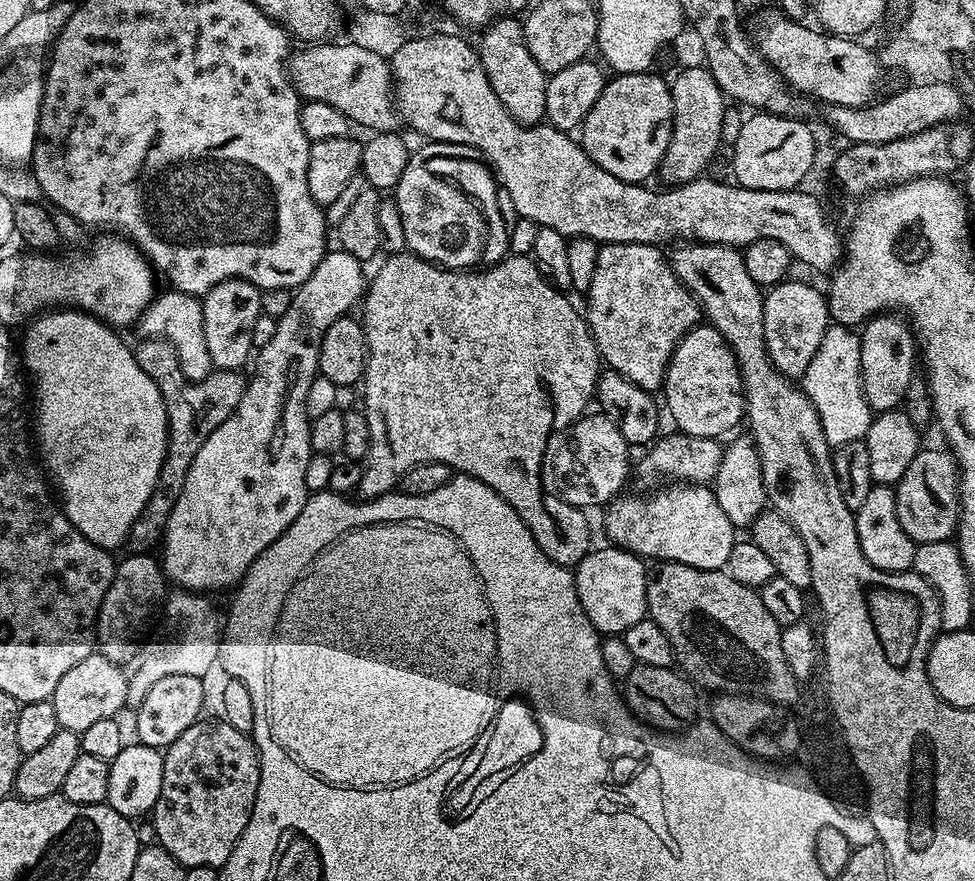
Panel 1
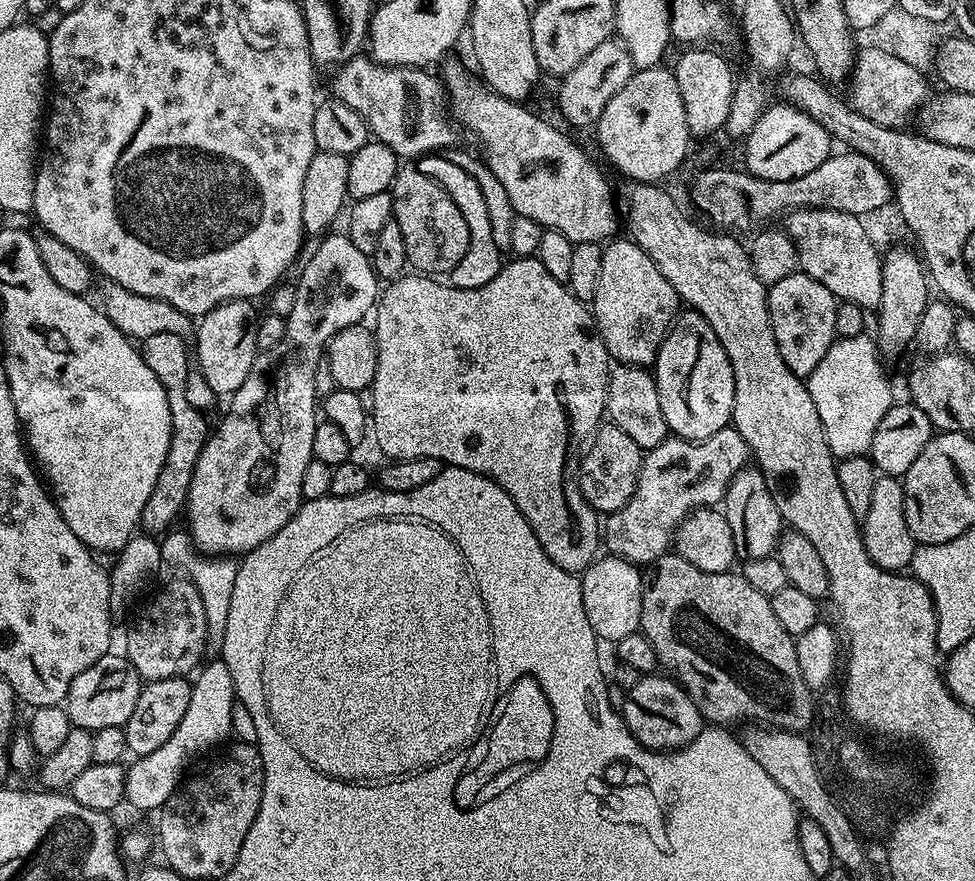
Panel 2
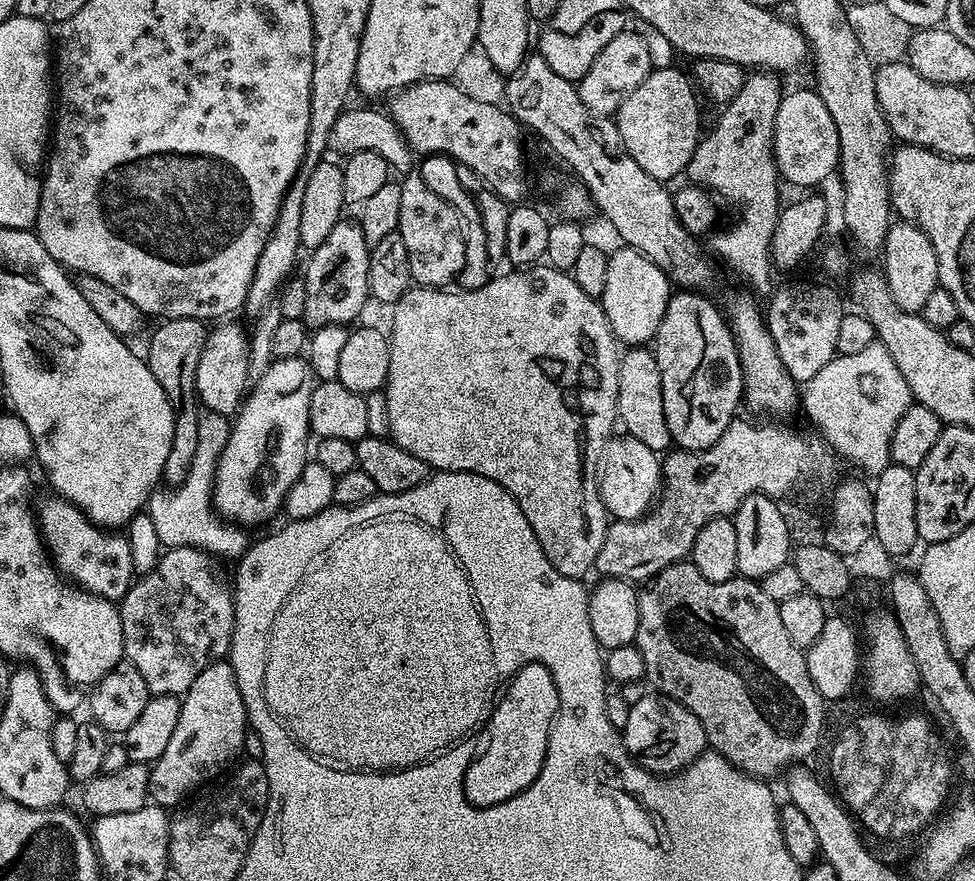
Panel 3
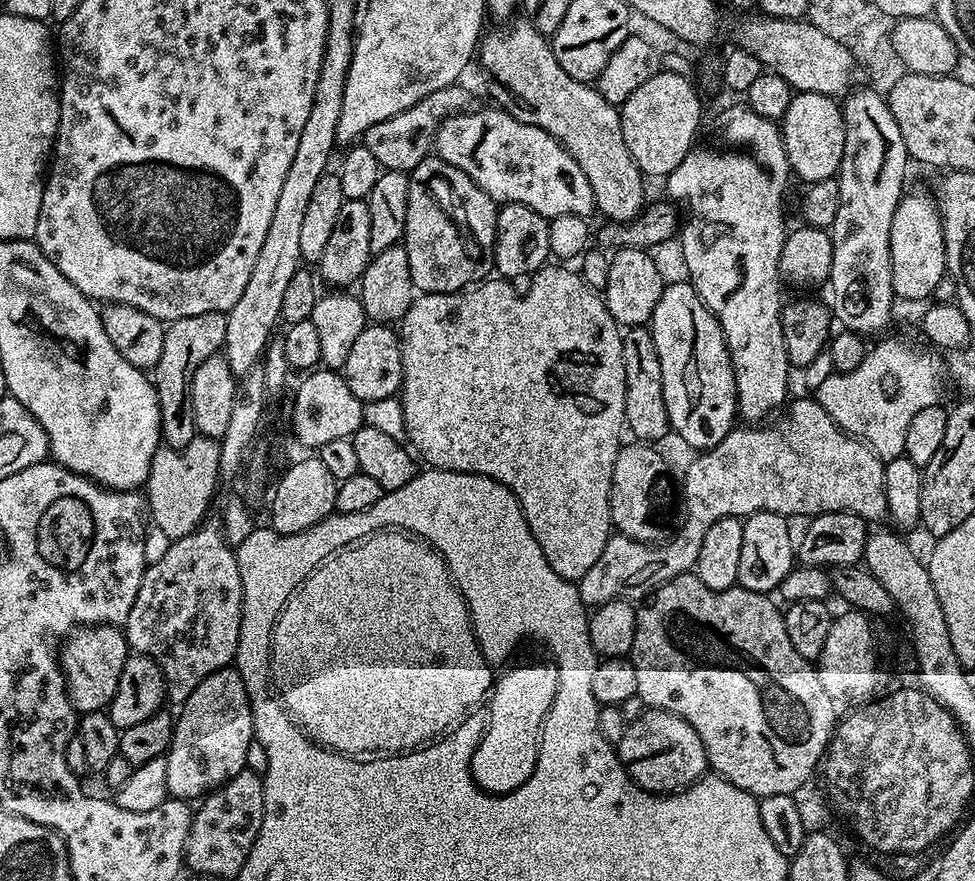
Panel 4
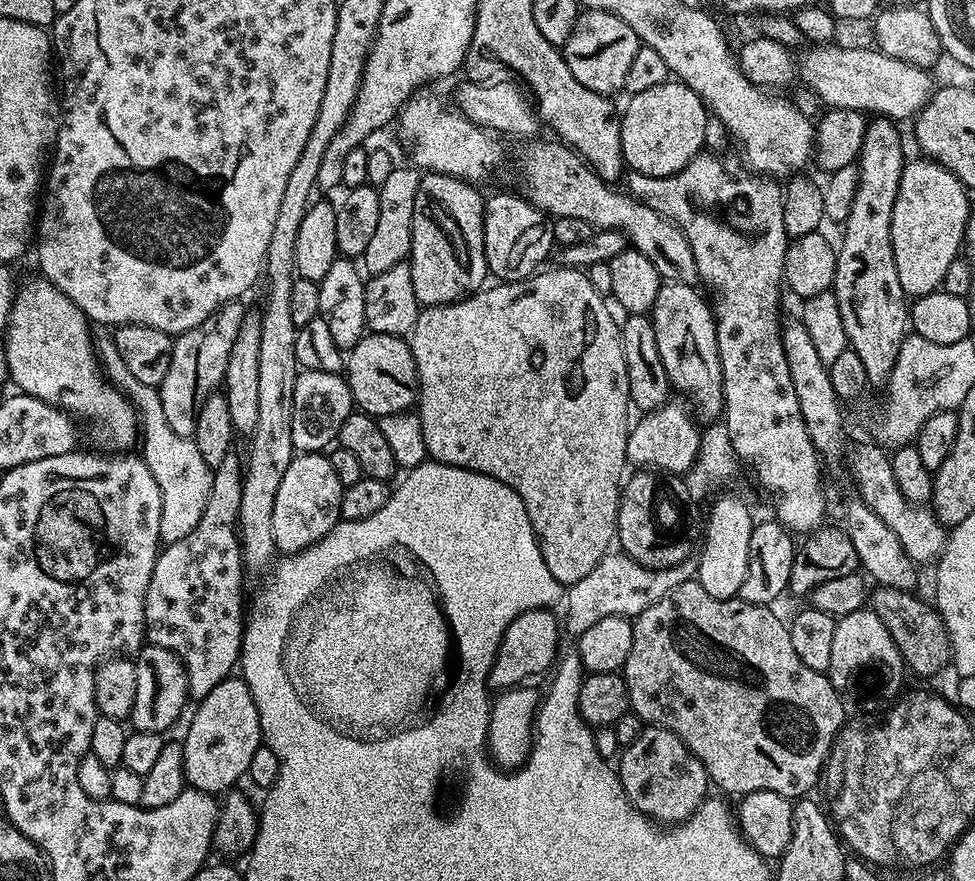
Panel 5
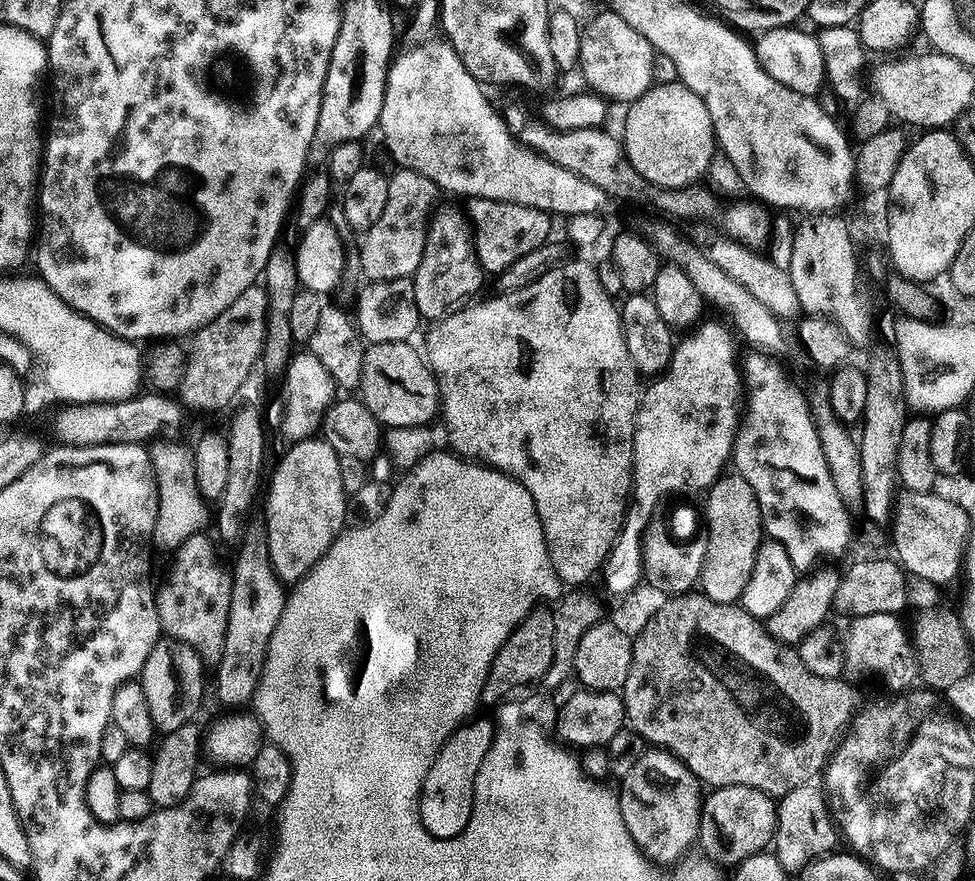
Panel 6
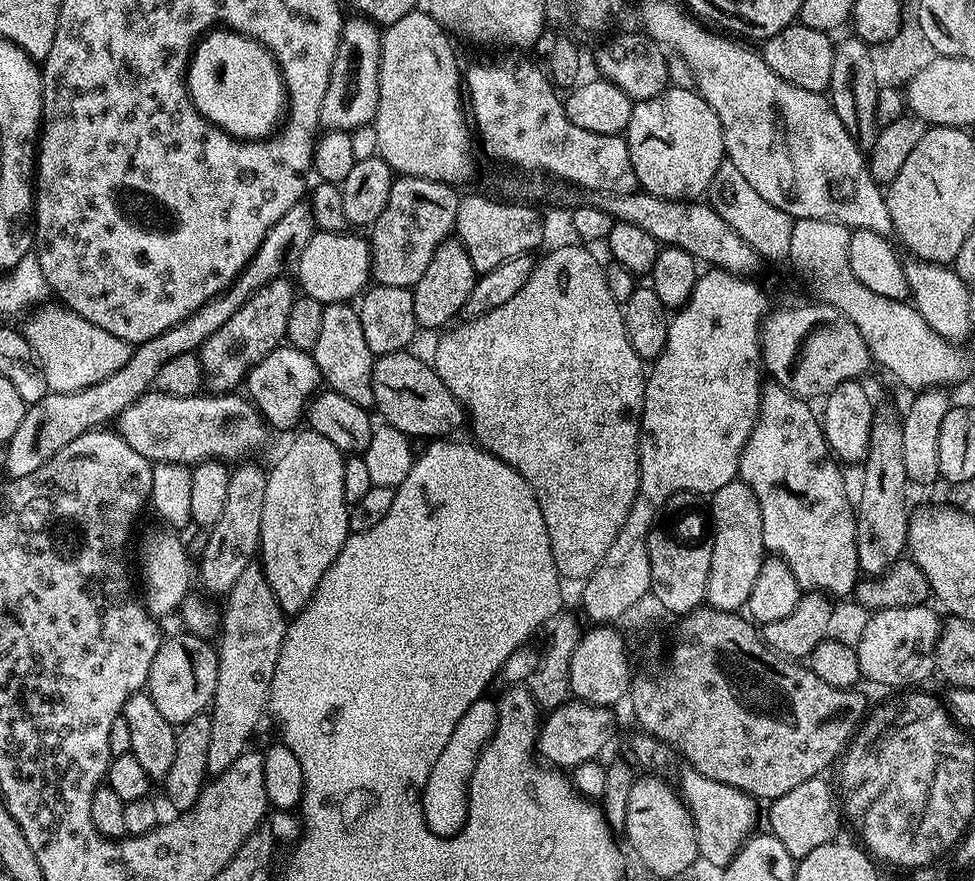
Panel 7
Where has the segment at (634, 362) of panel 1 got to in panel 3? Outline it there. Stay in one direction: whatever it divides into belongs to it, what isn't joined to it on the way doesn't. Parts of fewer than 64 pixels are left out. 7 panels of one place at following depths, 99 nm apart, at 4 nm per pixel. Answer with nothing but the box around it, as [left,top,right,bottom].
[598,246,674,346]

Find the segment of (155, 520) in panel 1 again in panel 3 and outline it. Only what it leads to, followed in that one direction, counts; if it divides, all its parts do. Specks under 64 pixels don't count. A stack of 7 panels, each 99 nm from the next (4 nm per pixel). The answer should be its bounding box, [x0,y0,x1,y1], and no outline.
[146,318,209,486]

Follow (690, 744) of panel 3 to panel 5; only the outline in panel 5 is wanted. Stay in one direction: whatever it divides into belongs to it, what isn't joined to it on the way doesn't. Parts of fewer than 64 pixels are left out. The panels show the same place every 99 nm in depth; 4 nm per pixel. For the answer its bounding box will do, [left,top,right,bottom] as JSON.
[618,727,710,826]

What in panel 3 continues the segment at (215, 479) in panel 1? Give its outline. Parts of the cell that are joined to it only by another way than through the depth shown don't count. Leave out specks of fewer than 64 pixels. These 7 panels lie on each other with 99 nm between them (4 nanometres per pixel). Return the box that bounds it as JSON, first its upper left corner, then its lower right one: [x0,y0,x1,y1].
[212,218,370,525]

